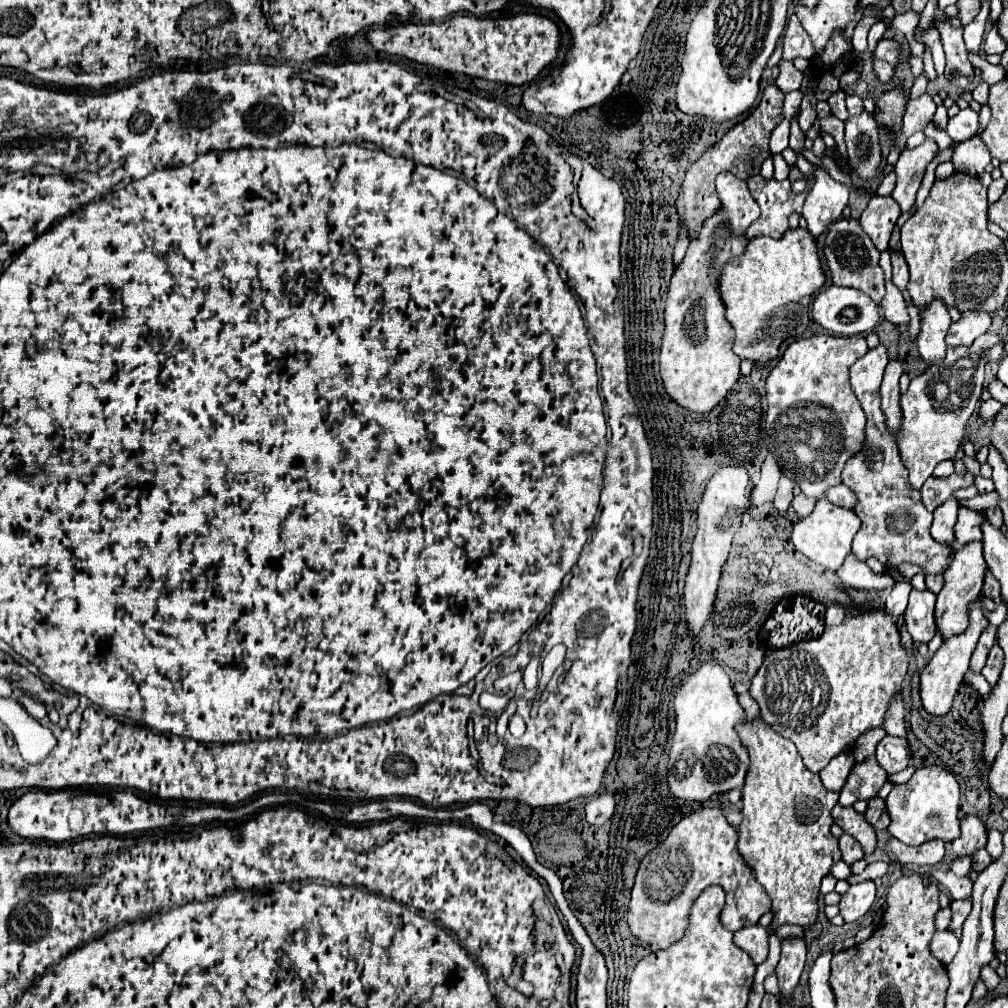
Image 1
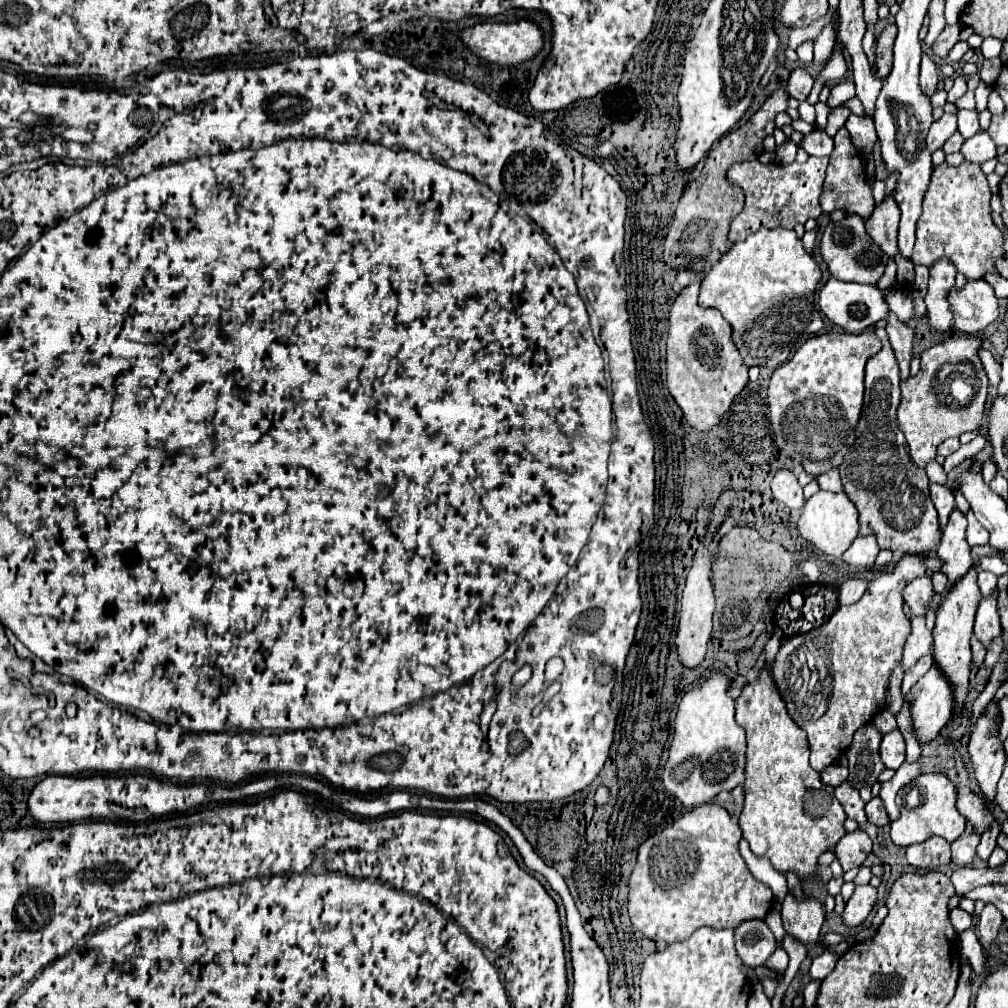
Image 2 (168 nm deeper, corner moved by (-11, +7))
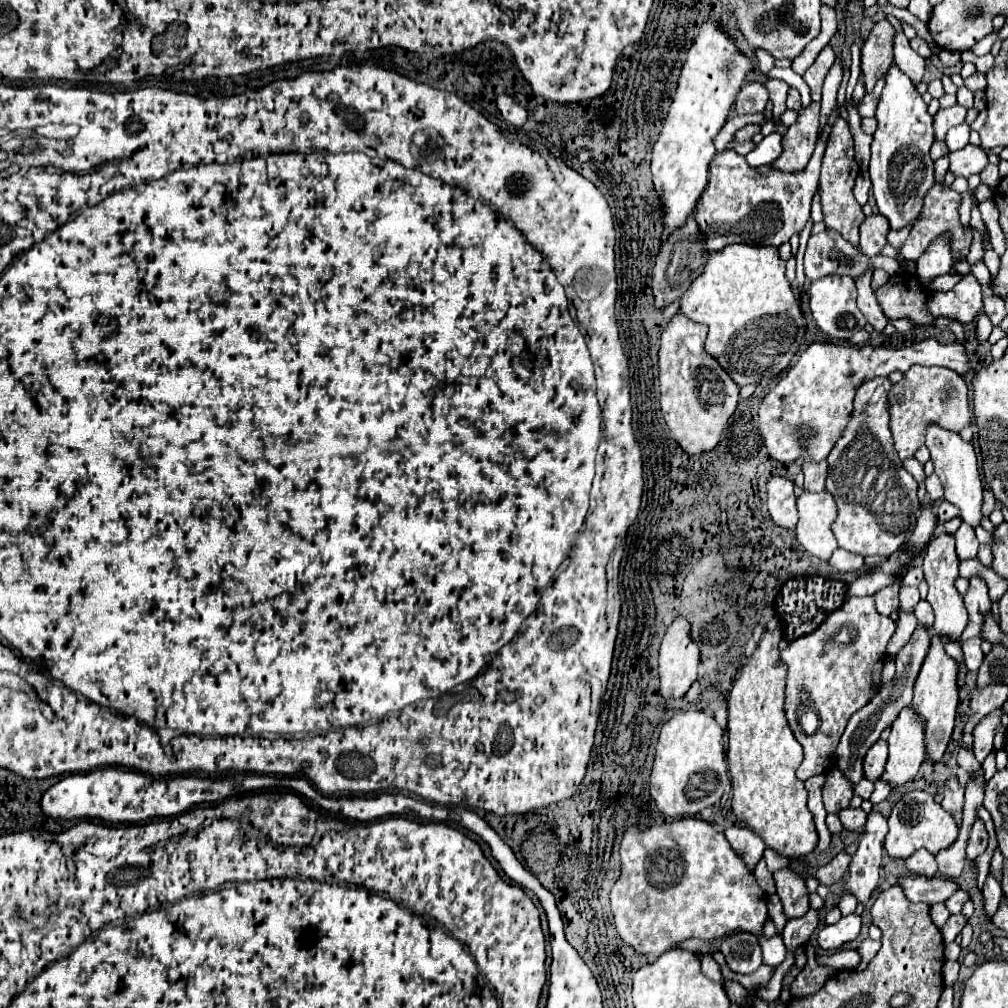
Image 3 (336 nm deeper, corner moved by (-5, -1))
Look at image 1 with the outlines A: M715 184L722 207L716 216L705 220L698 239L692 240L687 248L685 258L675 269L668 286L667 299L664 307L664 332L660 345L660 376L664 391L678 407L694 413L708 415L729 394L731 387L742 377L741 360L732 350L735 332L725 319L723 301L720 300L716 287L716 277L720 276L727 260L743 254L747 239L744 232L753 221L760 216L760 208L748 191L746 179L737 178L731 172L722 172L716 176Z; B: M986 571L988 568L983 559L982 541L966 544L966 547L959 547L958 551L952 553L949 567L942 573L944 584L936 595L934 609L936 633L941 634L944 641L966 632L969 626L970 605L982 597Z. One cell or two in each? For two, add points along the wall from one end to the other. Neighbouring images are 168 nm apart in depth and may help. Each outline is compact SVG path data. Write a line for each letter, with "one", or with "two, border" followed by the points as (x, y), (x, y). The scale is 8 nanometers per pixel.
A: one
B: one

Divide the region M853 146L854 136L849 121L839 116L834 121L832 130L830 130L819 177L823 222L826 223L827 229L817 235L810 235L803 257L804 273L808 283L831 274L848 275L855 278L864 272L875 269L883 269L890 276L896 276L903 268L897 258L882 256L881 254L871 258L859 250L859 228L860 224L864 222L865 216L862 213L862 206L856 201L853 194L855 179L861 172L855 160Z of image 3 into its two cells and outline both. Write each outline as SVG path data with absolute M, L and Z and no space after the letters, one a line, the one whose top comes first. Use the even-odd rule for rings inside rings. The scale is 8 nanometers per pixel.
M841 116L834 121L827 141L825 153L822 158L819 186L823 210L824 223L828 229L833 229L844 237L852 246L859 248L859 228L864 222L862 206L856 201L853 194L855 179L861 172L854 156L854 136L849 121Z
M827 228L826 231L822 231L817 235L811 234L809 238L803 257L804 273L808 283L820 280L822 277L831 274L848 275L855 278L864 274L864 272L875 269L883 269L890 276L896 276L903 268L903 265L897 261L897 258L882 256L881 254L874 258L865 256L864 253L860 252L859 248L852 246L844 237L840 236L840 233L833 231L833 229Z

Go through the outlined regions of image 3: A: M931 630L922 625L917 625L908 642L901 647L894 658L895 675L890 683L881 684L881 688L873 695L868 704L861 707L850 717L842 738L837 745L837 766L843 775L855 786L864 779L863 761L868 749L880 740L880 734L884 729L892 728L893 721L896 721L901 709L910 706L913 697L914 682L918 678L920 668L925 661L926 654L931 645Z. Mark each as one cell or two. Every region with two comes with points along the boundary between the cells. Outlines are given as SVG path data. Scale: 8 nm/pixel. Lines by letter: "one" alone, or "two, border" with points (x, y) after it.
A: one

